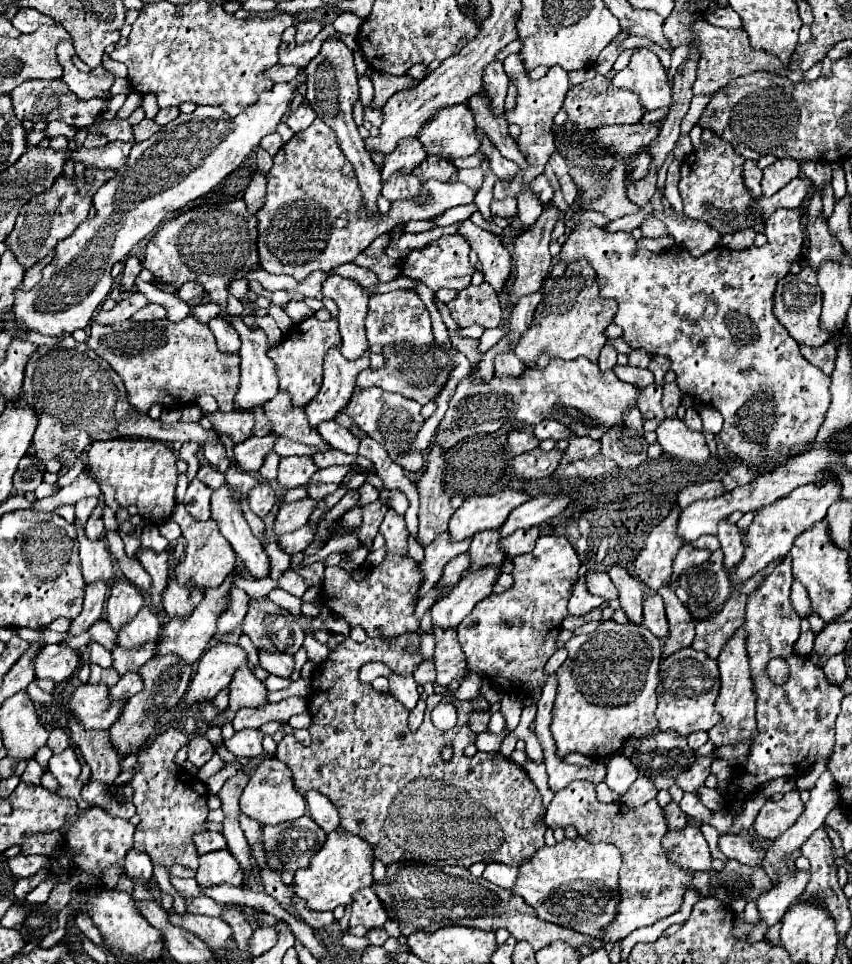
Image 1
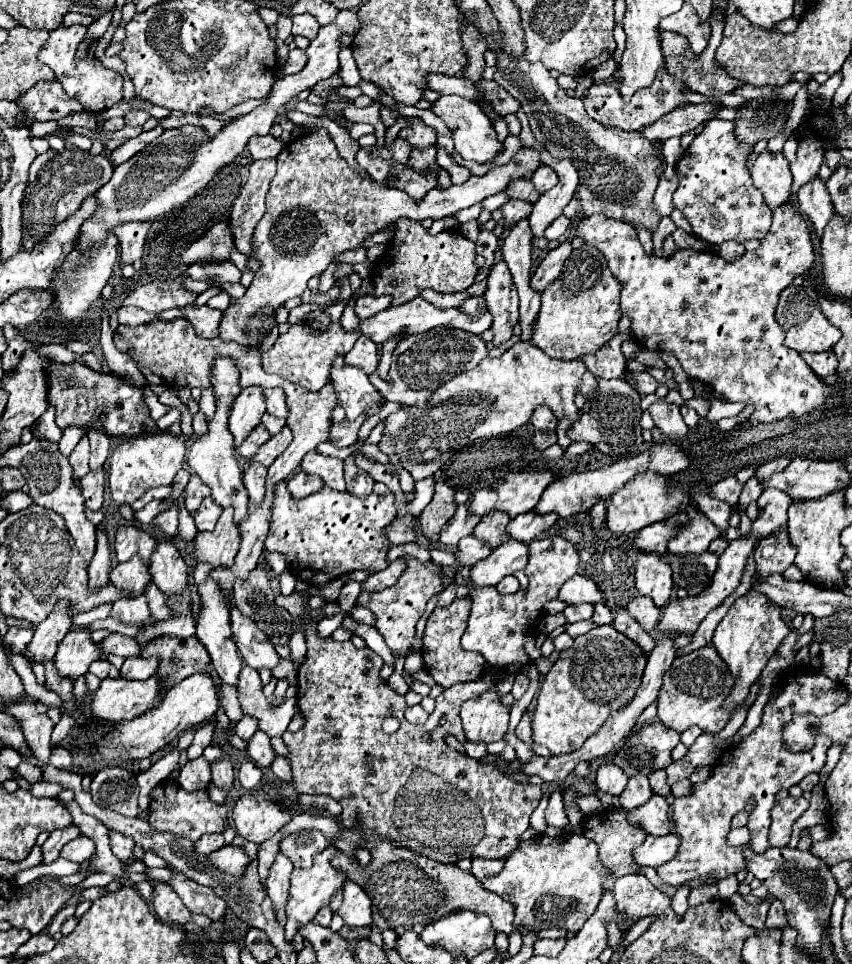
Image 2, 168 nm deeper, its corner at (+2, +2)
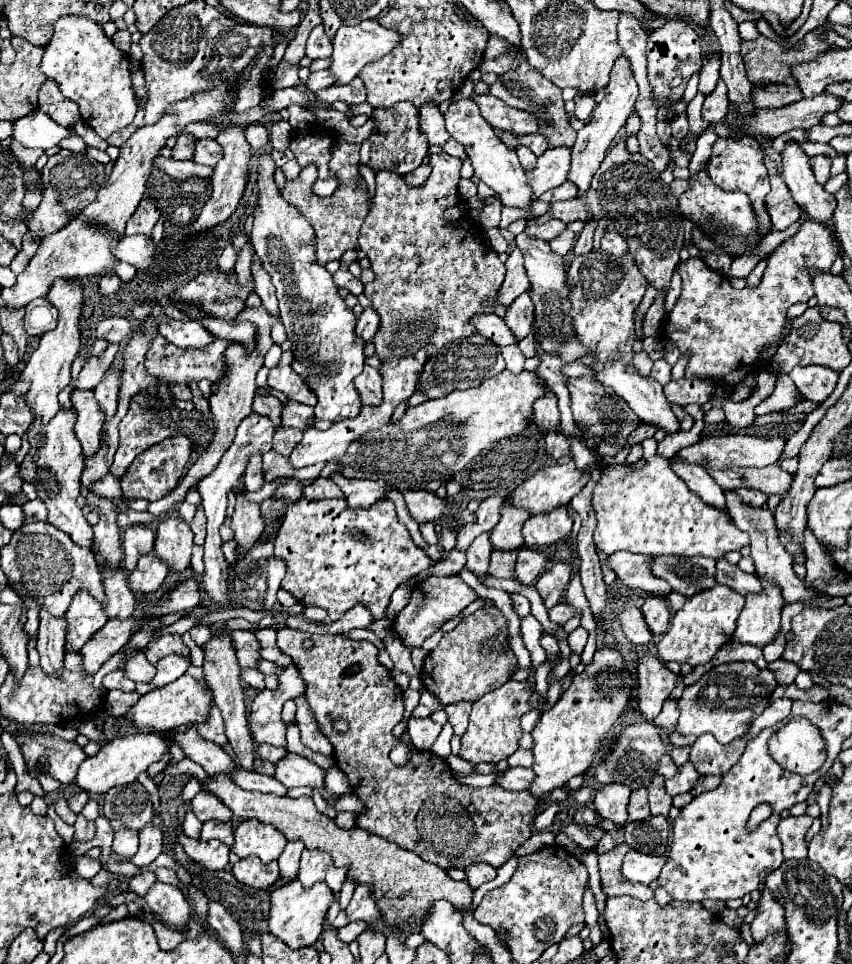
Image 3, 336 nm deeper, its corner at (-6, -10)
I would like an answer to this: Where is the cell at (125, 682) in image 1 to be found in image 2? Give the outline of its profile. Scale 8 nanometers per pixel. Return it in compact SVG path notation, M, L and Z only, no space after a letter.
M126 658L124 666L120 668L120 676L126 680L148 680L156 672L158 662L154 658Z

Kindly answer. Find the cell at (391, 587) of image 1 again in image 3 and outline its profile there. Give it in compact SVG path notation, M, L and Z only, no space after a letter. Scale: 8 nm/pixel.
M444 576L444 578L428 578L416 586L412 592L410 604L398 614L398 620L394 622L394 632L398 632L398 638L404 646L422 646L422 642L432 636L440 626L452 618L456 618L468 604L476 600L476 592L460 580L460 576Z

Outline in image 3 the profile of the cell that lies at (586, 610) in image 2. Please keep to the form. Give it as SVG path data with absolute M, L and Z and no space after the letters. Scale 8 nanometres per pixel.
M582 626L576 628L576 630L568 636L568 644L570 644L570 648L572 648L572 654L582 654L584 644L586 644L586 638L588 638L588 632L586 632Z

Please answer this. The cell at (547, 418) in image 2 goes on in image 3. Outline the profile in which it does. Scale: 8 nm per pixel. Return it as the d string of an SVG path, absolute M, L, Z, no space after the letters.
M546 388L544 396L534 402L534 420L542 430L556 430L560 424L558 400L550 388Z

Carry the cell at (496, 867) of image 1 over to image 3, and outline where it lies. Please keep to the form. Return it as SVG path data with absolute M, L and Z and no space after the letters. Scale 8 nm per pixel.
M476 862L476 864L470 864L464 868L466 872L466 880L468 884L476 890L478 886L482 886L484 882L490 882L496 878L496 868L492 868L490 864L484 864L484 862Z

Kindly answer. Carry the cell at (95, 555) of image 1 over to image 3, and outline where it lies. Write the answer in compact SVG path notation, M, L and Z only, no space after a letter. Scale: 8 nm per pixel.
M60 408L58 414L50 422L42 422L40 418L34 418L30 424L26 436L30 442L30 452L26 454L22 462L22 478L32 480L38 486L38 498L48 508L48 524L54 524L58 530L66 532L76 544L88 548L92 540L92 526L86 522L84 512L78 508L78 496L80 496L80 474L84 468L84 456L80 442L76 440L76 434L72 432L76 422L76 408Z

